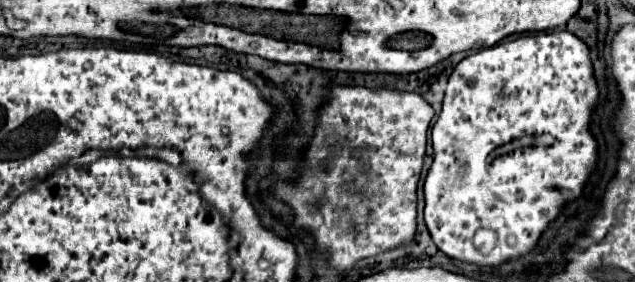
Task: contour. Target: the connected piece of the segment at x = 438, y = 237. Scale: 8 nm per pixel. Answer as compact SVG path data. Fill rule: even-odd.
M569 31L521 35L465 57L449 77L443 111L431 129L433 163L425 177L425 223L435 245L451 259L477 265L501 265L529 253L561 207L581 195L595 167L597 143L589 131L589 117L597 97L589 49ZM543 133L553 135L555 143L497 155L497 149L513 139ZM481 227L497 233L497 245L487 255L473 245L473 235Z

